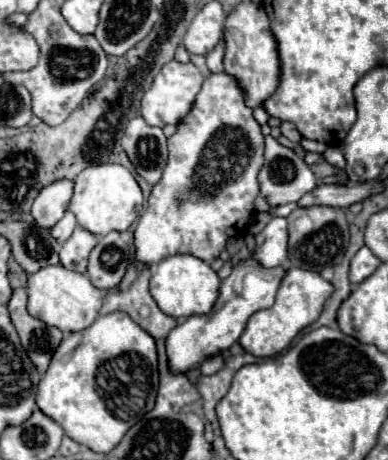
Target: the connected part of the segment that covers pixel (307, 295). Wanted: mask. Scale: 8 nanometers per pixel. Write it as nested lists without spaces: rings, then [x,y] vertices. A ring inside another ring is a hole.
[[[289,269],[277,291],[275,305],[271,309],[263,309],[263,311],[257,311],[255,315],[251,315],[243,335],[239,339],[241,347],[255,357],[271,357],[271,355],[281,353],[297,337],[297,333],[301,329],[305,329],[319,317],[323,303],[331,293],[333,293],[333,285],[329,281],[325,281],[317,271]]]

